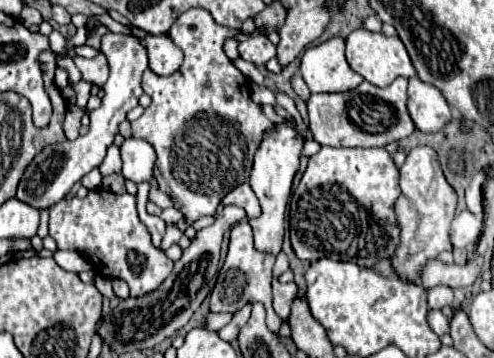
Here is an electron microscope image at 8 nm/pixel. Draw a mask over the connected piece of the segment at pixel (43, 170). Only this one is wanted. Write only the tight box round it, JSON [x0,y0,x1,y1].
[16,33,148,209]

